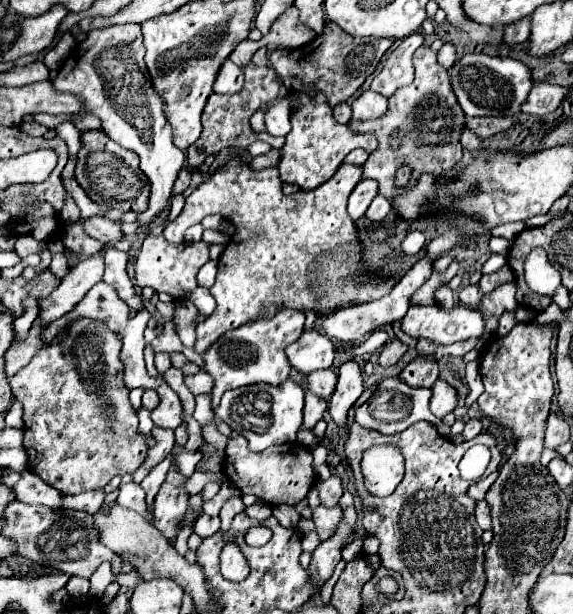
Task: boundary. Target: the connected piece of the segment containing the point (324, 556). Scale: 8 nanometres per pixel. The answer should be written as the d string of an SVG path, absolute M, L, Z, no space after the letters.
M351 505L343 511L341 523L337 525L333 537L329 537L327 541L321 541L321 545L313 551L309 573L319 587L333 575L335 565L341 561L341 549L345 547L345 541L349 539L349 535L355 531L355 521L357 521L357 509Z

